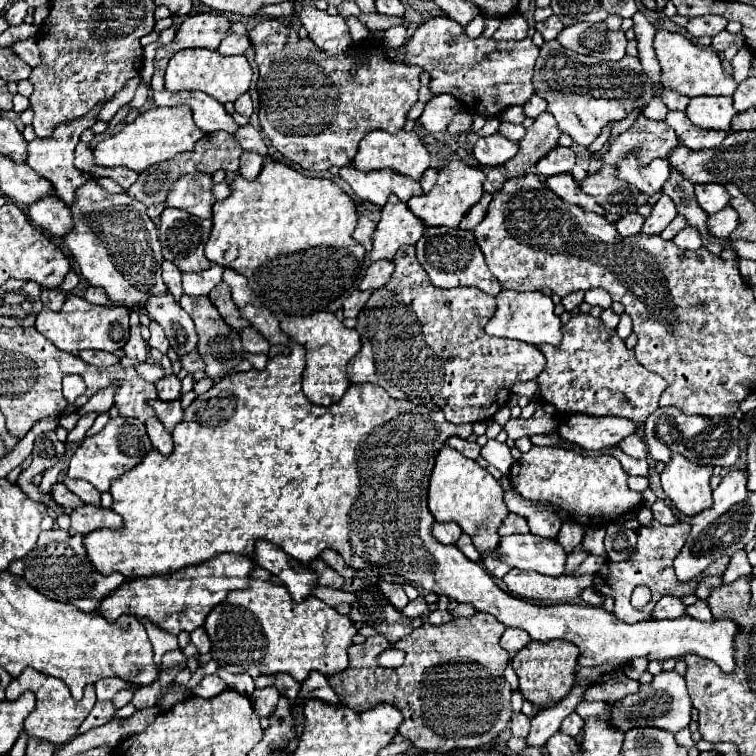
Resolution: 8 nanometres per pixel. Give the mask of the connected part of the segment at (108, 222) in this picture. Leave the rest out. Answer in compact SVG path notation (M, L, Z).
M88 180L76 190L76 200L68 208L74 226L62 240L92 286L102 286L114 304L128 308L144 304L148 296L166 292L162 282L162 246L144 204L132 200L126 192L110 194L96 180Z

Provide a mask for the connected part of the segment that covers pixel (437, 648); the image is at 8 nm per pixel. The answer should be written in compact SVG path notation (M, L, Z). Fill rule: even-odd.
M476 612L468 618L454 618L452 622L434 626L434 624L422 624L414 628L412 634L408 634L404 640L398 640L396 644L390 644L386 636L374 634L366 638L362 644L352 644L348 648L350 666L340 672L328 676L328 682L332 690L338 694L340 702L354 708L372 708L372 704L386 702L394 704L402 716L404 724L400 726L400 734L408 738L416 748L428 750L428 752L450 752L450 750L478 750L486 744L490 744L510 722L512 706L510 706L510 684L504 678L506 662L510 660L510 654L500 646L500 636L504 634L504 624L500 624L492 614ZM386 648L398 648L406 652L406 662L400 668L380 668L376 664L376 656L384 652Z

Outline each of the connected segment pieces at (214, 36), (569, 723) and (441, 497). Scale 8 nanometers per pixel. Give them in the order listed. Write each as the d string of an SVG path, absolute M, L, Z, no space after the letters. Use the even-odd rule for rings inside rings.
M198 12L184 19L176 32L174 40L158 50L160 58L168 58L174 52L186 48L208 48L218 50L220 42L228 36L232 22L214 12ZM194 38L194 40L192 40Z
M572 712L572 716L568 716L568 718L562 722L560 732L568 734L568 736L578 736L580 730L582 730L582 726L584 726L584 720L582 720L576 712Z
M444 446L436 456L436 466L430 476L428 488L428 508L436 522L456 522L472 538L480 554L488 554L496 548L500 536L498 528L508 516L508 506L502 498L500 482L488 474L486 468L480 468L476 460L462 456L458 450Z

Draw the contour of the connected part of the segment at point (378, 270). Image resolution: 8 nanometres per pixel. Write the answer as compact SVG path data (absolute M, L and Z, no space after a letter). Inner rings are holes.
M378 260L378 262L372 262L362 284L360 284L360 290L378 290L382 288L390 276L394 272L394 262L392 260Z

